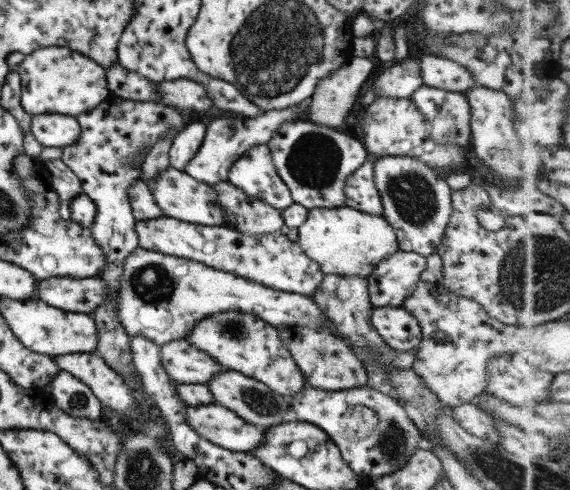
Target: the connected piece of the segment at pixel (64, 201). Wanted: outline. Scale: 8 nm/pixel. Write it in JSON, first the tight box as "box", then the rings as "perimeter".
{"box":[44,159,82,221],"perimeter":[[[53,159],[53,161],[44,161],[53,188],[59,197],[58,213],[64,221],[70,220],[70,204],[77,195],[82,193],[80,179],[63,163],[63,161]]]}

